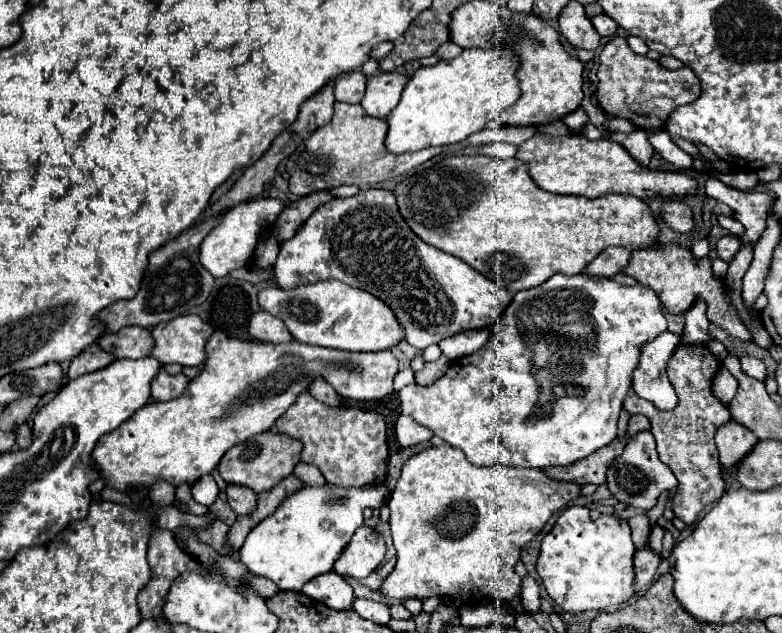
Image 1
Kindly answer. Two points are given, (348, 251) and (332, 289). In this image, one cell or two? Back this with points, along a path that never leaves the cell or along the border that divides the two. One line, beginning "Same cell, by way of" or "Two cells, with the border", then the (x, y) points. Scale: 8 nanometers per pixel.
Two cells, with the border (274, 284), (288, 290), (331, 278), (338, 279), (338, 281), (343, 281), (352, 287), (363, 289), (379, 297), (392, 309), (400, 325), (403, 327)

